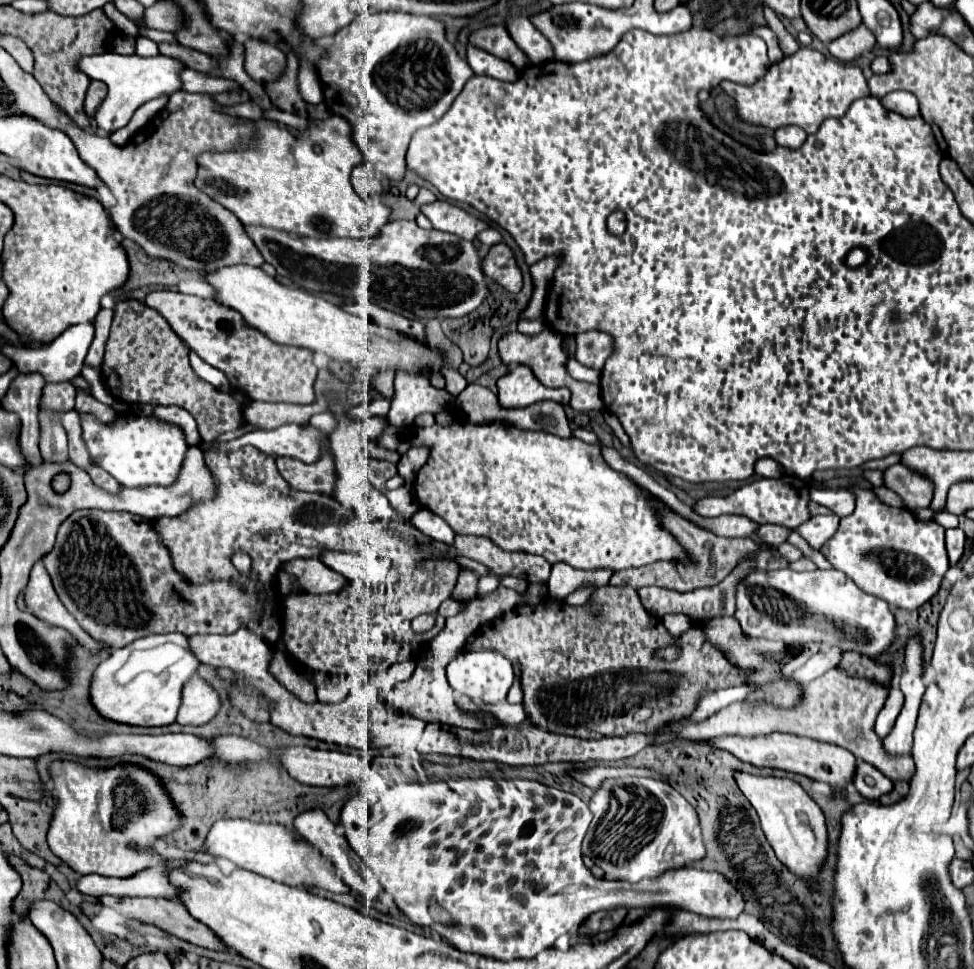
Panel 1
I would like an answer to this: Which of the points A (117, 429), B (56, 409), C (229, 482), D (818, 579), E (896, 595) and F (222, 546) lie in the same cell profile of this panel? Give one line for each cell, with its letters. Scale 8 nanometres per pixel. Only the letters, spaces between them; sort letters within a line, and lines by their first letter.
A
B
C F
D
E

